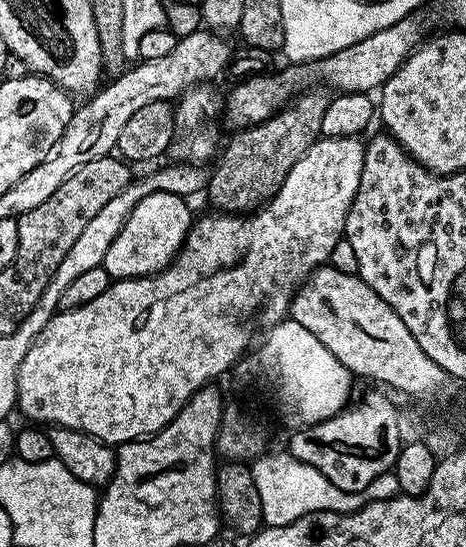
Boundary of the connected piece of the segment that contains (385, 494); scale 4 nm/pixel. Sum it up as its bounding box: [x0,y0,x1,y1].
[250,452,399,526]

